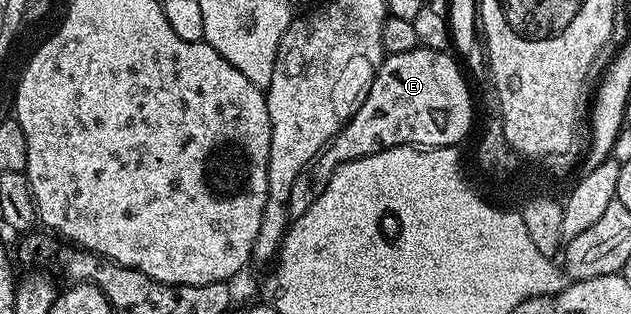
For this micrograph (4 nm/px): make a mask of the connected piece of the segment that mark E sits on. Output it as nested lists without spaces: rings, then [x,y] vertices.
[[[417,48],[410,52],[387,55],[383,64],[376,69],[374,84],[370,84],[370,92],[366,96],[362,108],[358,108],[355,116],[336,133],[336,137],[323,151],[322,158],[328,162],[320,160],[315,163],[316,175],[313,178],[310,176],[311,173],[305,172],[298,176],[298,180],[294,180],[288,201],[289,215],[293,219],[302,216],[302,212],[306,212],[306,208],[310,208],[310,204],[314,204],[314,200],[318,200],[318,196],[322,196],[322,192],[337,166],[389,150],[395,146],[439,148],[460,144],[472,126],[472,94],[468,91],[467,80],[464,79],[465,71],[462,66],[462,71],[460,71],[459,65],[461,66],[461,63],[451,53],[443,50]]]

